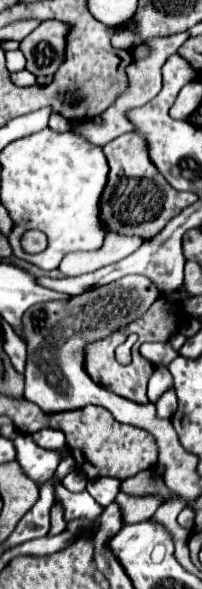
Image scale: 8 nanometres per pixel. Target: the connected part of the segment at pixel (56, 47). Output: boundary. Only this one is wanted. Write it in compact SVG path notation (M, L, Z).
M45 20L43 26L37 26L27 38L23 38L19 42L19 50L27 60L25 70L35 74L35 68L55 66L55 60L63 60L65 34L67 26L63 22Z

